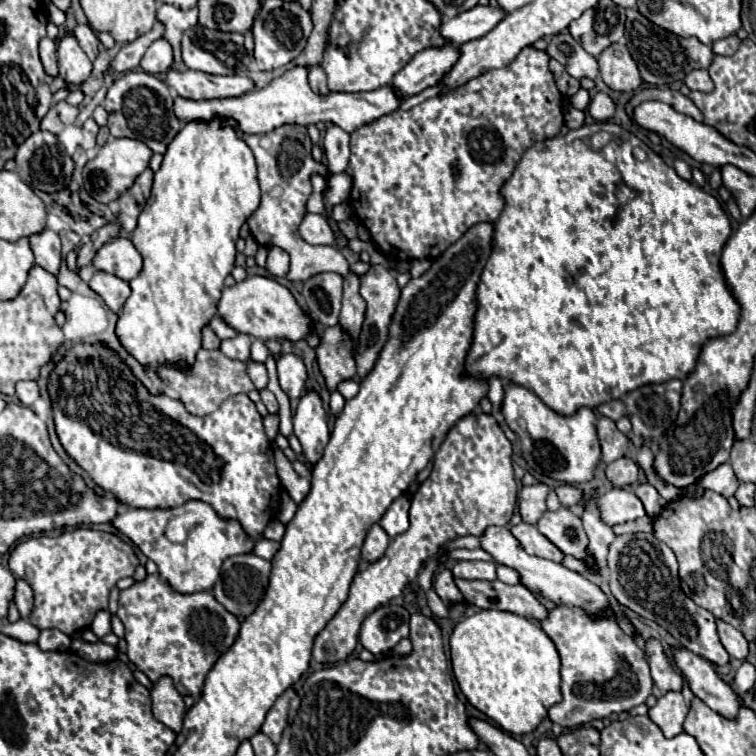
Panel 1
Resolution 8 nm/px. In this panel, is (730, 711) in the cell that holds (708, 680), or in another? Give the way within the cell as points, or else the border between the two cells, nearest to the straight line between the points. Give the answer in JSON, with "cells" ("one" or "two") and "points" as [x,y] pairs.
{"cells":"one","points":[[729,705]]}

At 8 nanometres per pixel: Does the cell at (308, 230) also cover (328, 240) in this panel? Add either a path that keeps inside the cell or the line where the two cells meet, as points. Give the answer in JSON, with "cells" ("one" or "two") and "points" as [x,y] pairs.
{"cells":"one","points":[[308,234]]}

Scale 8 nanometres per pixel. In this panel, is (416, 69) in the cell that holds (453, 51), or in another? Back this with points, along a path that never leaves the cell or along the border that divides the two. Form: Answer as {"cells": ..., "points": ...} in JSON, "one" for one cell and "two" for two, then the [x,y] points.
{"cells":"one","points":[[415,64]]}

